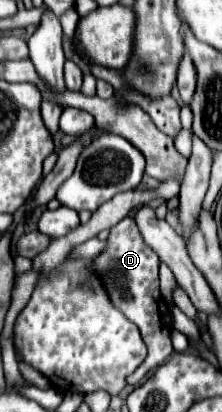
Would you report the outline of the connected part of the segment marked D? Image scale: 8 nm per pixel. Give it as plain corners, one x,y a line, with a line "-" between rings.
124,217
118,225
114,225
110,229
110,237
108,237
108,249
98,255
92,261
94,269
100,273
100,277
104,279
104,285
114,301
114,305
132,321
136,323
136,327
142,333
142,339
148,347
148,355
142,361
142,365
126,377
128,385
138,385
142,383
142,379
154,371
156,367
160,367
172,353
172,343
170,343
170,331
172,331
172,317
168,313
168,303
164,301
160,289
158,289
158,265
160,265
160,257
156,255
156,251
152,251
152,247
148,247
144,243
144,237
134,221
134,217

